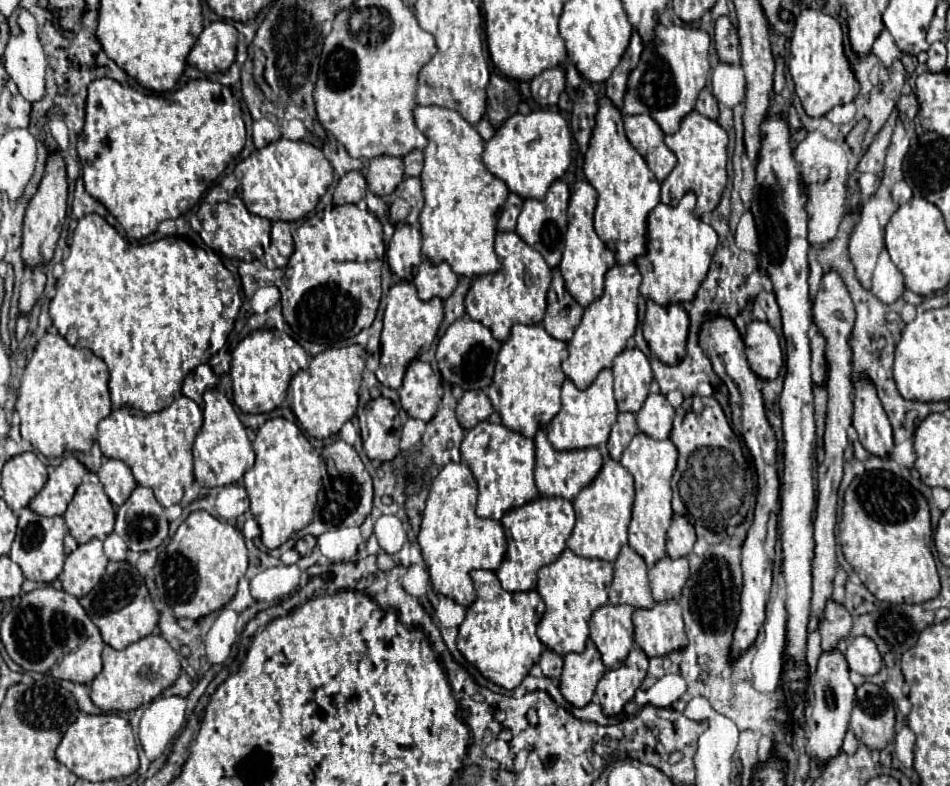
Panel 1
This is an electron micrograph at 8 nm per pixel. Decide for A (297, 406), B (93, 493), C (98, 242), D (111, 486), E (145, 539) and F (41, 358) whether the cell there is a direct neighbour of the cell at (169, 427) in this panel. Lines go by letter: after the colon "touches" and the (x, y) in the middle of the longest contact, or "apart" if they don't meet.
A: apart
B: apart
C: touches (146, 411)
D: touches (128, 466)
E: touches (153, 495)
F: touches (99, 422)

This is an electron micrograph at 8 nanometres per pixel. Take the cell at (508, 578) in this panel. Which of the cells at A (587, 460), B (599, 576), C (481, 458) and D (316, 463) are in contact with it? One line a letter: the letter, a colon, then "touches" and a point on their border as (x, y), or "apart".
A: touches (557, 495)
B: touches (544, 565)
C: touches (519, 505)
D: apart

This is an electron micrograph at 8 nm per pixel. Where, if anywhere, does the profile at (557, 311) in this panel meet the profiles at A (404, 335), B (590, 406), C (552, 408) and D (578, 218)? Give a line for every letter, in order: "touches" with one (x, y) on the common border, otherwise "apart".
A: apart
B: apart
C: touches (552, 335)
D: touches (567, 289)

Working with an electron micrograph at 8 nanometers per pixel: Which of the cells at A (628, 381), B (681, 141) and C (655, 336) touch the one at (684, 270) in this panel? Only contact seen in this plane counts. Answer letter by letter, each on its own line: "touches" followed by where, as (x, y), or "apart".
A: apart
B: touches (681, 198)
C: touches (665, 305)

